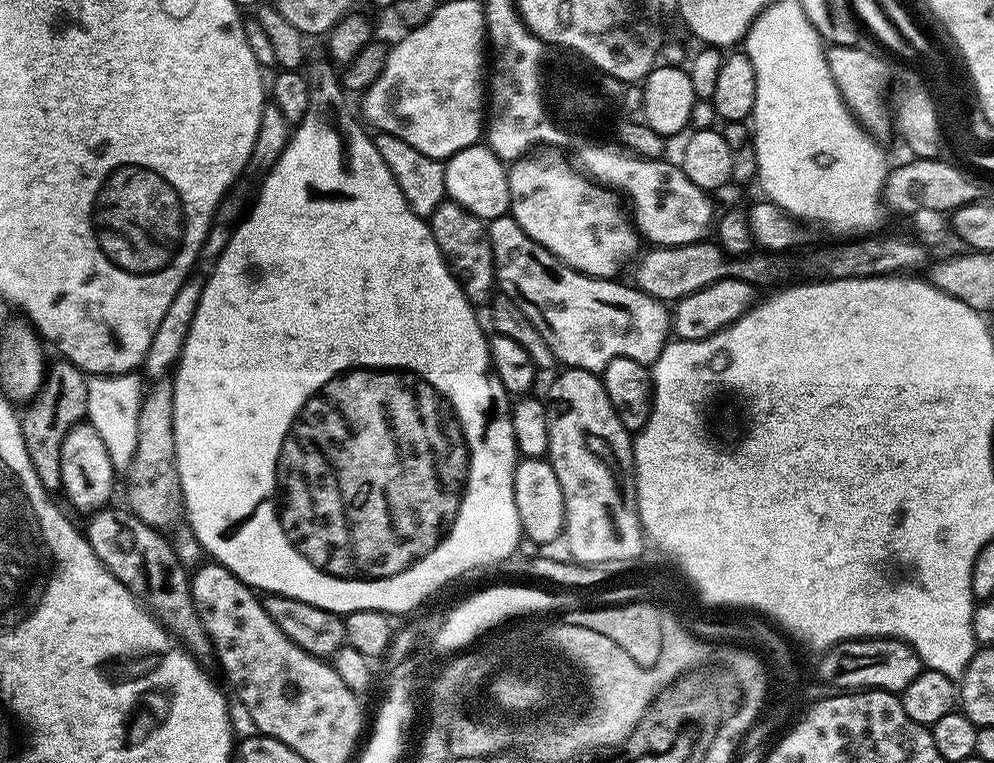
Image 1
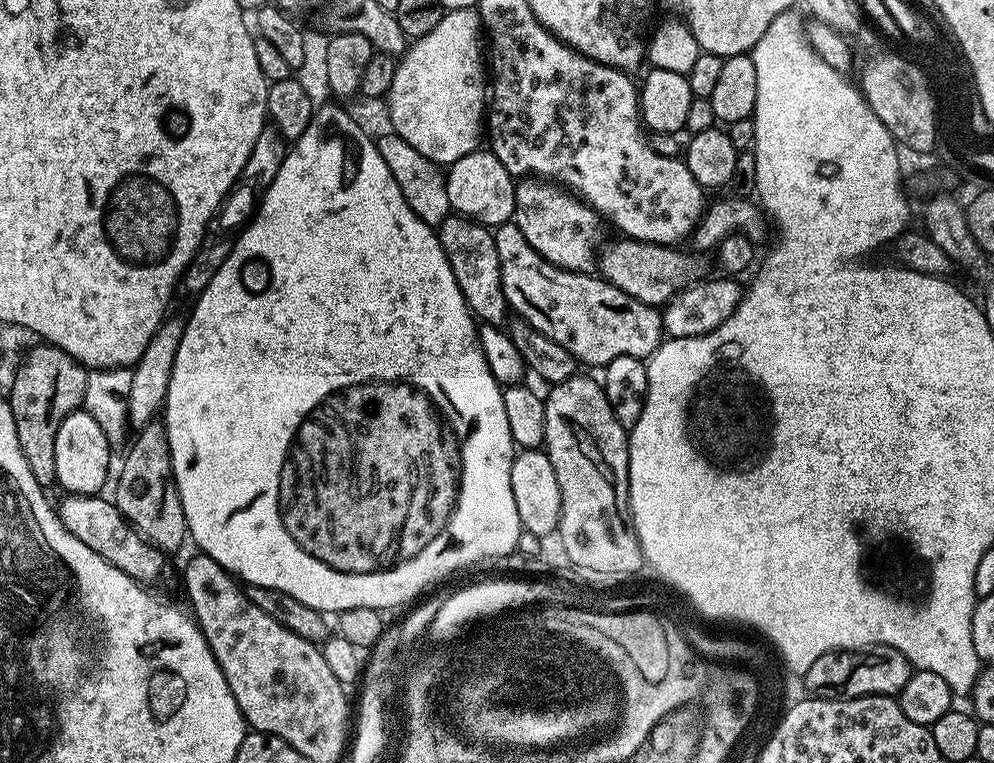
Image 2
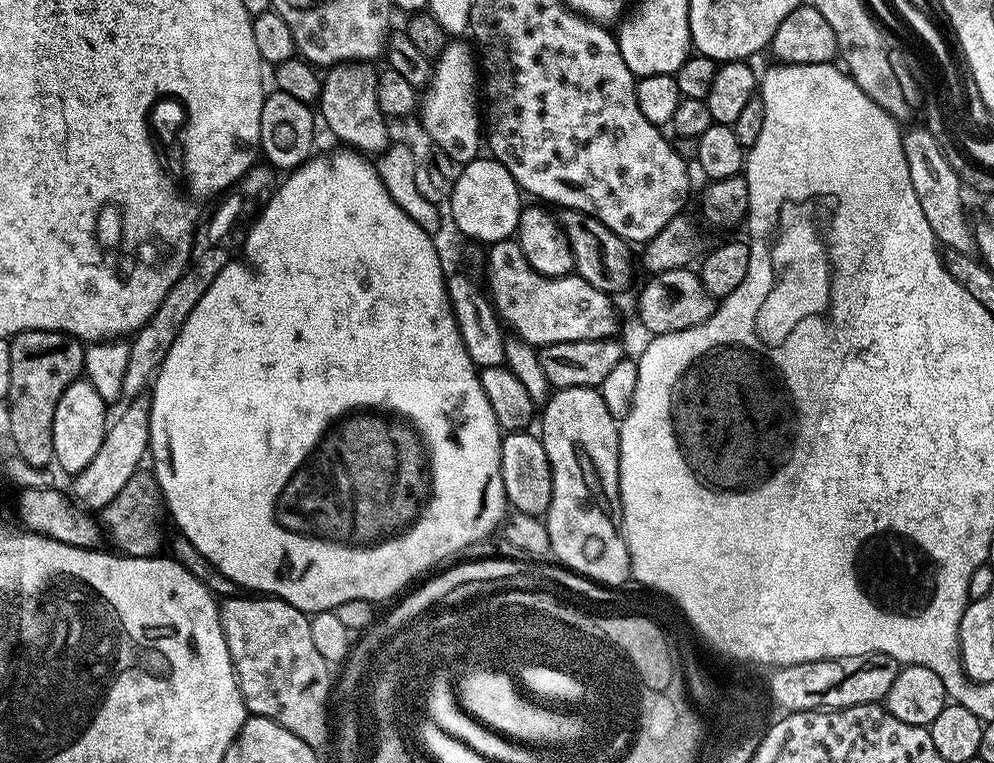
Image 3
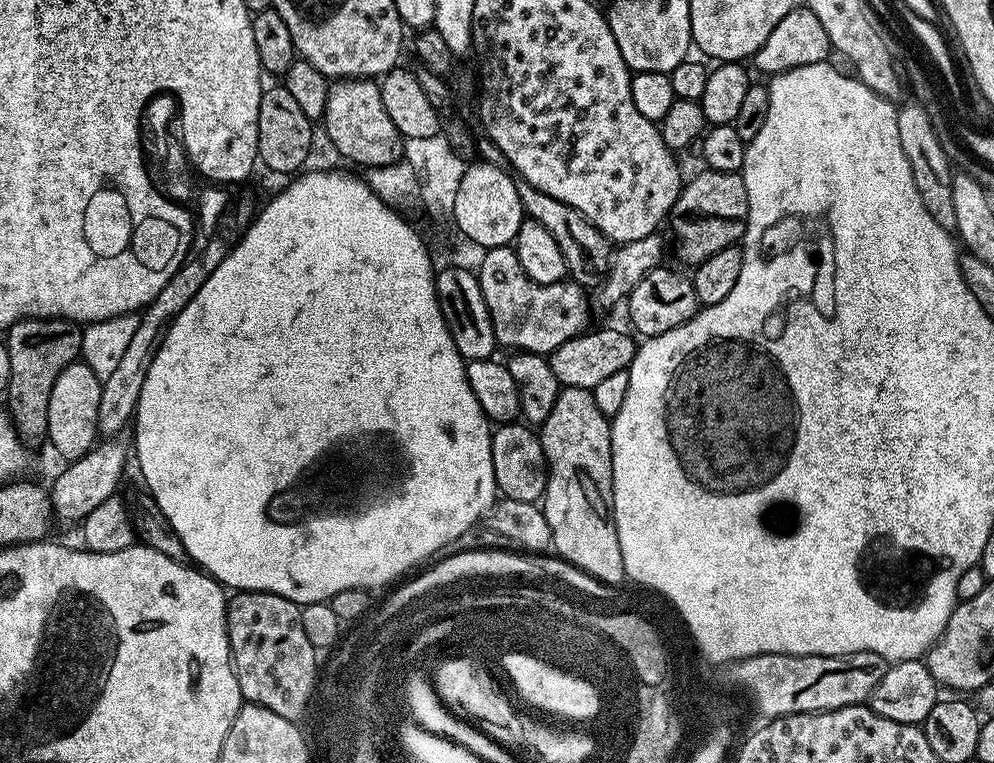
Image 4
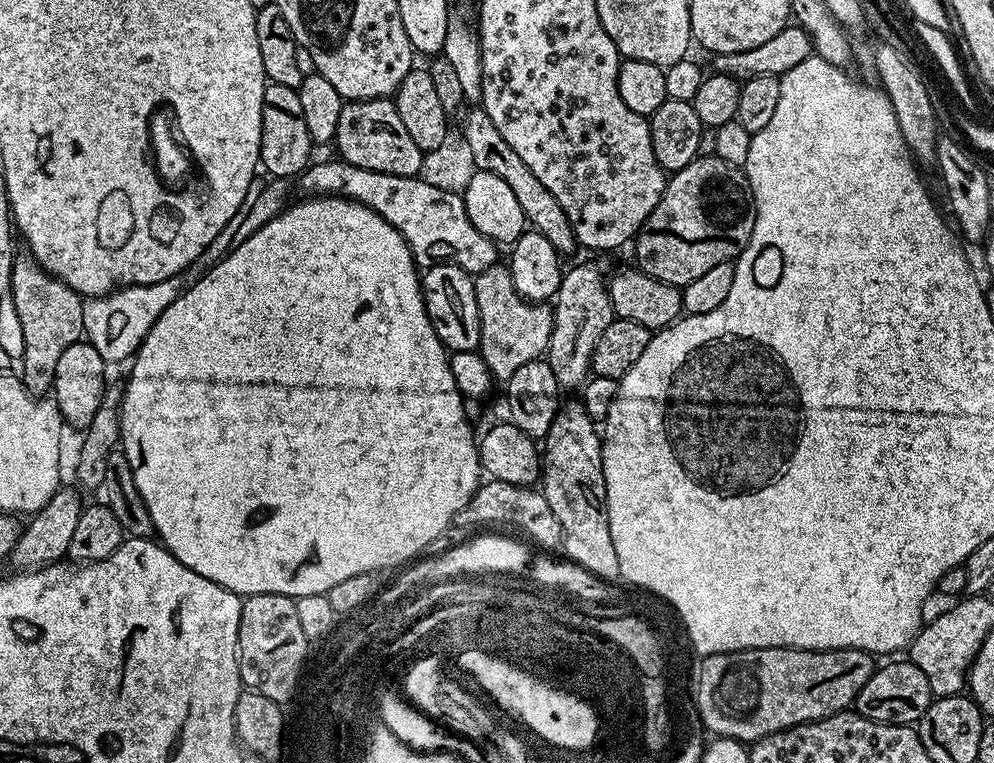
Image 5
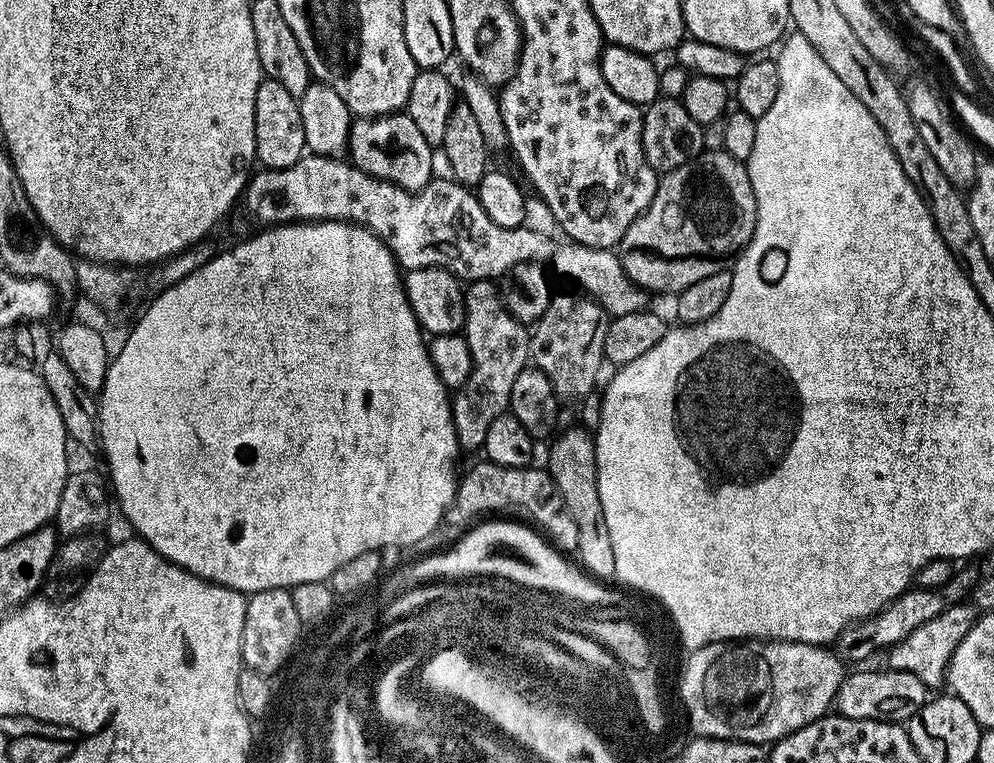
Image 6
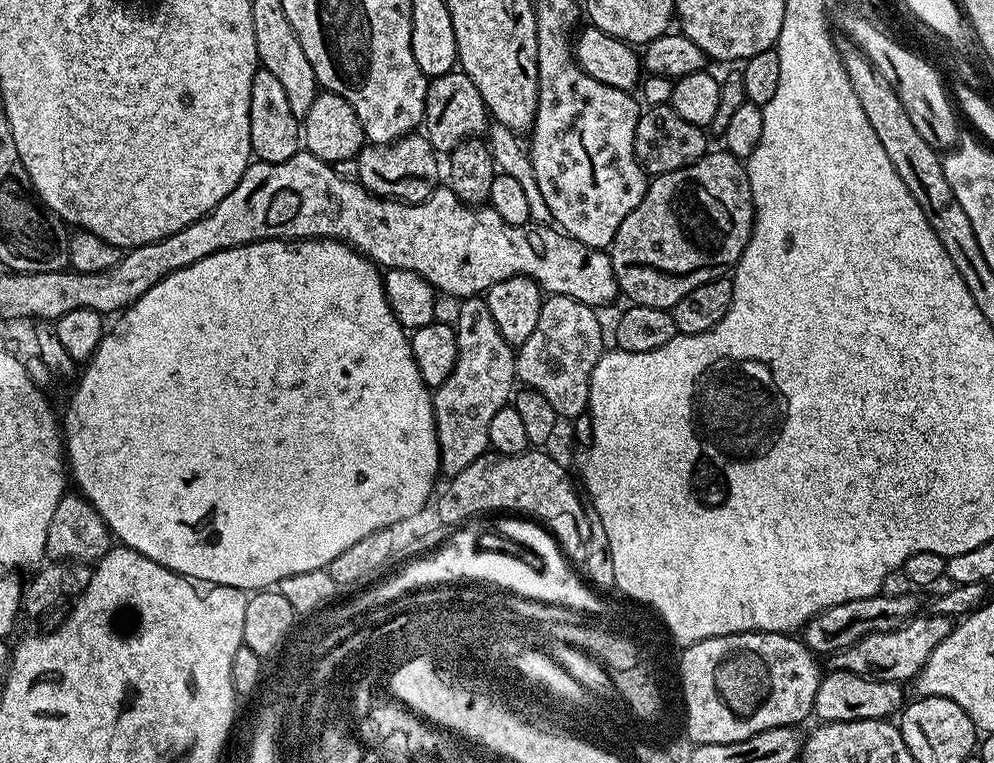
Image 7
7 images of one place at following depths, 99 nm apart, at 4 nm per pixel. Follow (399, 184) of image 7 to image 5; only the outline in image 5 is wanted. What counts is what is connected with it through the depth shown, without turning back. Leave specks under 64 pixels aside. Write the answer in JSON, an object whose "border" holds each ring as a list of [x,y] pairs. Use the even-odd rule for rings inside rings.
{"border":[[[381,98],[378,100],[353,100],[345,103],[342,114],[338,114],[338,130],[334,148],[337,148],[339,155],[354,166],[362,166],[366,170],[375,172],[392,172],[395,176],[415,176],[421,170],[420,167],[426,159],[425,153],[410,138],[410,130],[406,130],[402,118],[398,118],[398,110],[391,99]]]}

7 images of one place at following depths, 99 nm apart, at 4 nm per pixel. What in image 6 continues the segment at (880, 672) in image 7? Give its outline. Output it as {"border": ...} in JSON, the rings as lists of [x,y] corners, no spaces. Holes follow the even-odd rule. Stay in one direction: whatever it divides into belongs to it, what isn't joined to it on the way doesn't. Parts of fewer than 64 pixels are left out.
{"border":[[[968,602],[950,606],[950,610],[942,610],[938,618],[930,618],[930,622],[923,622],[922,626],[914,629],[904,641],[890,648],[887,653],[889,654],[887,667],[897,672],[914,674],[914,678],[918,678],[918,682],[922,682],[930,690],[939,689],[936,687],[945,683],[948,663],[954,650],[958,650],[958,642],[966,638],[977,616],[977,609]]]}

